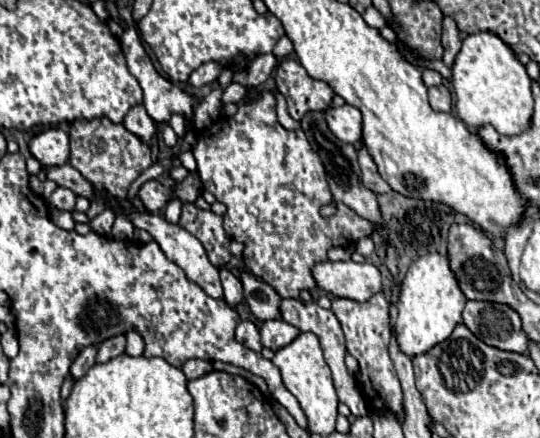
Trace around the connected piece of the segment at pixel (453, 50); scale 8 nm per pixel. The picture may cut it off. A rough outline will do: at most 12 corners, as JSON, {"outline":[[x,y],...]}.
{"outline":[[453,18],[443,20],[443,48],[441,60],[451,68],[461,50],[461,38]]}

